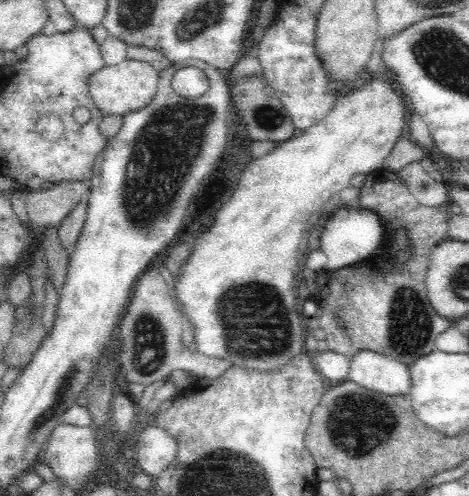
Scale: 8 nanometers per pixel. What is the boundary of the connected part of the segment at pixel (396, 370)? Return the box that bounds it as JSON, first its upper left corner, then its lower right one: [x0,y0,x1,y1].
[347,350,412,396]

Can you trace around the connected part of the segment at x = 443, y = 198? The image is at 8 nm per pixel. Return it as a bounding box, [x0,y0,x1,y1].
[396,162,450,206]

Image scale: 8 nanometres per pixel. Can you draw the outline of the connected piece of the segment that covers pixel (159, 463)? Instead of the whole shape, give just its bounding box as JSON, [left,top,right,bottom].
[134,423,177,478]

